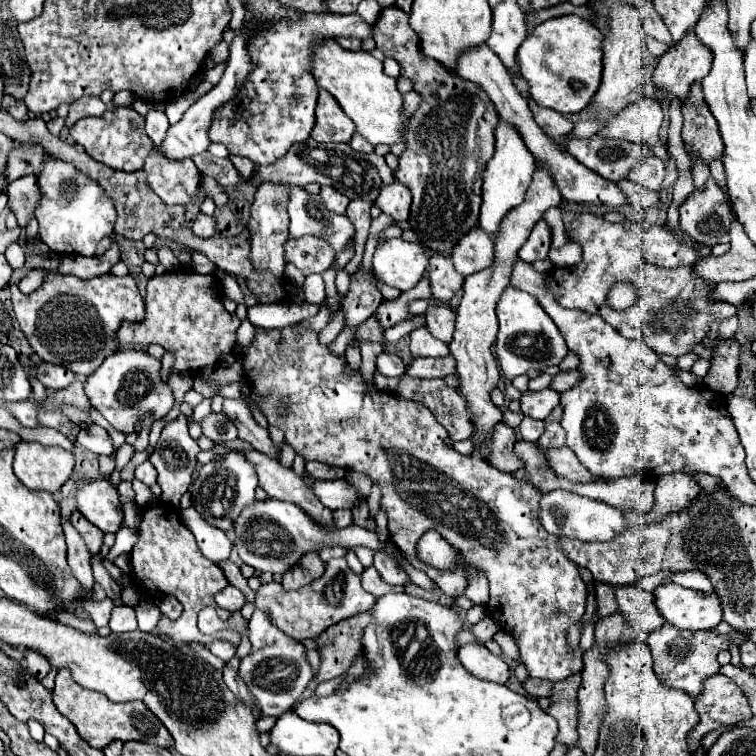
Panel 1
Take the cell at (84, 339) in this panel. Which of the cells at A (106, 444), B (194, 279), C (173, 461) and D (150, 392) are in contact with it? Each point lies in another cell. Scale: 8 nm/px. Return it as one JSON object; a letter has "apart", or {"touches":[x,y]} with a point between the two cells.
{"A":"apart","B":{"touches":[130,321]},"C":"apart","D":{"touches":[100,364]}}

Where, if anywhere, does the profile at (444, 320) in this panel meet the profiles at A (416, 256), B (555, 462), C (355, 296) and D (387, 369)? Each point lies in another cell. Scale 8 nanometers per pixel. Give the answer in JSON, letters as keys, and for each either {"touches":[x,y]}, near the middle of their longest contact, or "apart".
{"A":"apart","B":"apart","C":"apart","D":"apart"}

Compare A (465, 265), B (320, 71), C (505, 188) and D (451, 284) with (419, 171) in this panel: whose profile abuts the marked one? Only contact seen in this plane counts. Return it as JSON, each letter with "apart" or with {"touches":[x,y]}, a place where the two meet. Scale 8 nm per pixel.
{"A":{"touches":[460,240]},"B":{"touches":[407,129]},"C":{"touches":[483,170]},"D":{"touches":[440,253]}}

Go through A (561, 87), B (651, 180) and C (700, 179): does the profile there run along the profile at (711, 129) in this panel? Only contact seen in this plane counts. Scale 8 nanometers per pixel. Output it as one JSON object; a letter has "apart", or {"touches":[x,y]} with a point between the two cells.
{"A":"apart","B":"apart","C":{"touches":[701,160]}}

